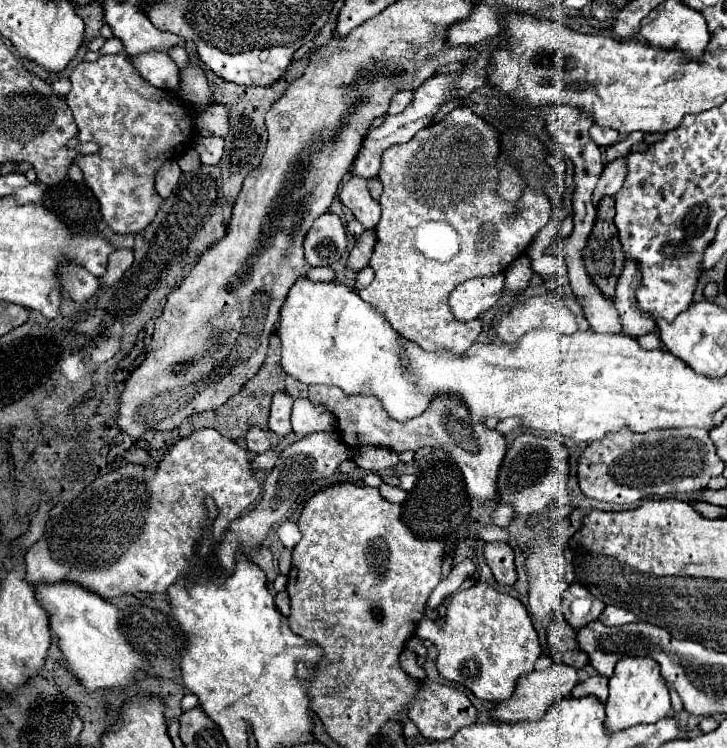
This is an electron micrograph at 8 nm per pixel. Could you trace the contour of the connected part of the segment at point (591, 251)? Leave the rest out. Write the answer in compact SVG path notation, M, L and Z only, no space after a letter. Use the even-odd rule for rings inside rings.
M604 196L596 210L596 222L592 228L592 238L588 238L588 250L584 250L584 262L596 286L606 298L610 298L614 294L624 256L614 224L614 196Z

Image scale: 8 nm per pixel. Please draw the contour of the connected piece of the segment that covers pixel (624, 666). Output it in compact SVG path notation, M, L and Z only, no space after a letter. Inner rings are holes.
M628 656L622 658L610 678L610 696L606 702L606 724L610 730L624 730L634 724L658 722L670 714L670 696L664 676L660 674L660 664L648 656Z

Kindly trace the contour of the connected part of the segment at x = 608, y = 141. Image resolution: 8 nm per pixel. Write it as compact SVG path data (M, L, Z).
M592 126L590 128L590 136L598 146L612 146L620 140L620 134L612 128L600 128L600 126Z

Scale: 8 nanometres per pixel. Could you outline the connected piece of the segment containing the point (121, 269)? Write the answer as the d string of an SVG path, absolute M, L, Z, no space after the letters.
M130 248L114 250L108 258L108 270L102 276L102 284L104 286L116 284L122 278L122 274L132 266L132 262L134 262L134 250L130 250Z

